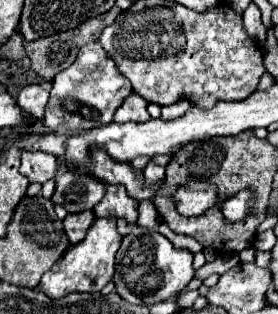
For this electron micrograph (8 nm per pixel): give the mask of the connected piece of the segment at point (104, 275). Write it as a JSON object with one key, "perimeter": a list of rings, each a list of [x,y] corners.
{"perimeter":[[[96,218],[90,232],[86,232],[86,238],[74,246],[68,248],[68,252],[58,260],[40,280],[38,290],[44,290],[50,298],[62,298],[68,292],[100,292],[114,274],[114,254],[120,248],[122,236],[118,234],[114,220],[102,220]]]}

